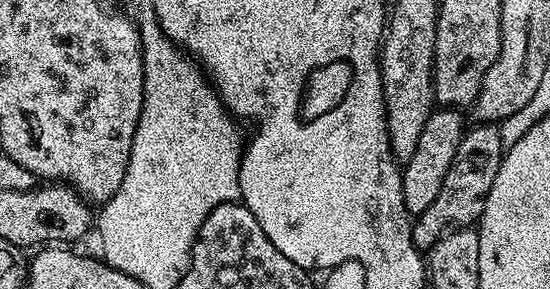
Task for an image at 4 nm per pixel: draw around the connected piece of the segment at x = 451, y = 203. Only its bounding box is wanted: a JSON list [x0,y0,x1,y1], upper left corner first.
[412,122,506,250]

